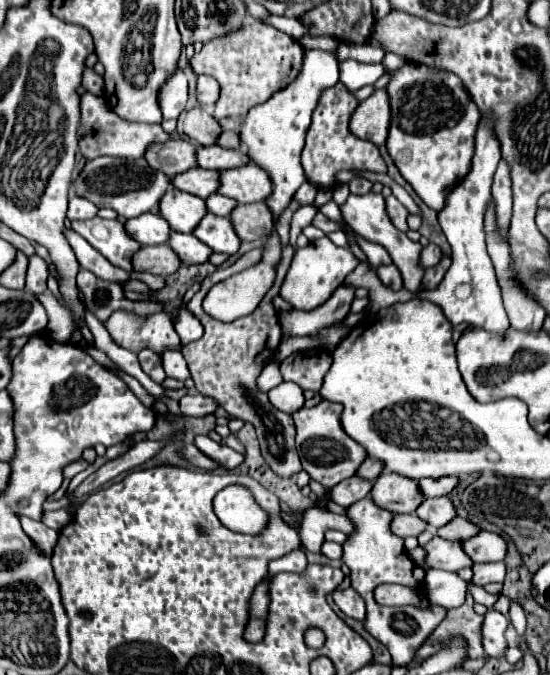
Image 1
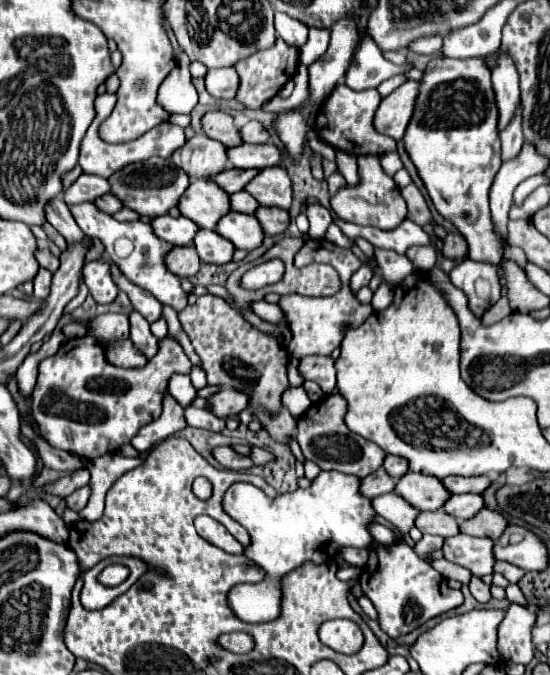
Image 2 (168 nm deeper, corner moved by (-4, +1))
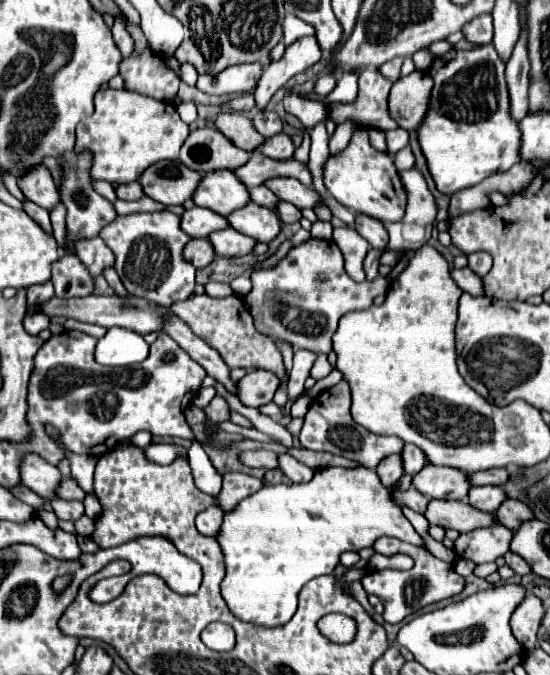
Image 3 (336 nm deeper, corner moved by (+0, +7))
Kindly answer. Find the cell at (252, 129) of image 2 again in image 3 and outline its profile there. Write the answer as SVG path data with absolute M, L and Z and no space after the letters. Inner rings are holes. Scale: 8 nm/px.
M263 111L263 113L257 113L253 117L253 125L255 129L263 135L263 137L273 137L277 133L283 131L283 121L277 113L273 111Z

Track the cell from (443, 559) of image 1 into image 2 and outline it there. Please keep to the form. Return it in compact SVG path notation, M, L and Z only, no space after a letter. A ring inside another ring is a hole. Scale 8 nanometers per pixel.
M455 535L447 537L443 543L443 557L457 565L467 567L473 575L491 575L493 573L493 541L471 537L471 535Z

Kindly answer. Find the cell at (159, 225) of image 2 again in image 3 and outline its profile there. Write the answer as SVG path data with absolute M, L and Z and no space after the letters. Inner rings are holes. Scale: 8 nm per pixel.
M193 207L193 209L187 209L183 219L181 219L181 229L187 231L187 235L191 237L209 237L213 231L219 231L219 229L227 229L229 223L227 223L227 217L211 211L211 209L205 209L205 207Z

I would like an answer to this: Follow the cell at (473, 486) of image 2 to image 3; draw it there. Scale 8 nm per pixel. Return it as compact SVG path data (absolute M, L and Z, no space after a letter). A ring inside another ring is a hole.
M487 469L479 473L471 473L473 485L505 485L509 479L507 469Z

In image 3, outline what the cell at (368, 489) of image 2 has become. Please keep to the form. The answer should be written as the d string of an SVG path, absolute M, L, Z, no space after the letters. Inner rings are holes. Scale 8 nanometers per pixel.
M389 455L387 459L383 459L379 465L377 465L377 475L381 479L381 483L389 489L395 487L395 483L399 481L399 477L403 475L403 461L399 459L399 455Z

